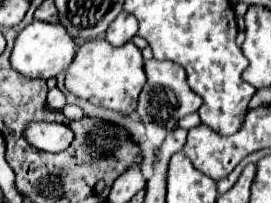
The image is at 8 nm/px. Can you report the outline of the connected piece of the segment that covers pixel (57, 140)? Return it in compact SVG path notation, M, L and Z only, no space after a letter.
M36 122L36 124L30 124L24 130L24 138L34 148L38 148L38 150L44 150L44 152L60 152L60 150L66 150L72 144L74 134L64 124Z

